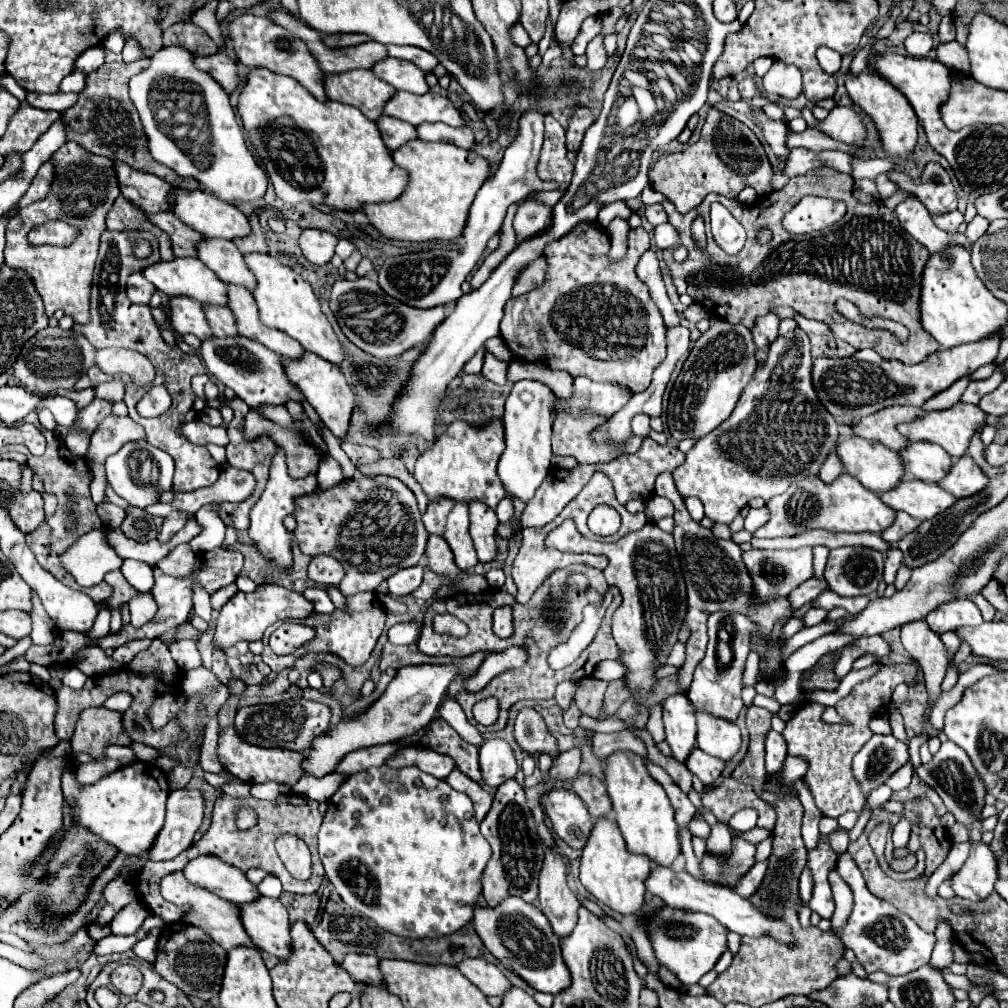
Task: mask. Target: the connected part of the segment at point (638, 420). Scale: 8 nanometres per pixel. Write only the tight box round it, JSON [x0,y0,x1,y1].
[632,414,650,438]

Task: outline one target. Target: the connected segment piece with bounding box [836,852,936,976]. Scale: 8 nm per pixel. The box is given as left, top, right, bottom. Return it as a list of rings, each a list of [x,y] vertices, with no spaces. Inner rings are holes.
[[[848,852],[840,854],[836,870],[840,872],[840,876],[844,878],[844,882],[850,886],[850,890],[854,894],[852,912],[850,912],[844,928],[838,930],[838,938],[842,940],[842,944],[846,948],[850,948],[856,954],[856,958],[864,966],[864,970],[868,974],[880,970],[888,976],[904,976],[904,974],[914,972],[920,966],[928,964],[932,948],[936,944],[936,936],[928,934],[920,926],[916,926],[916,922],[912,922],[912,918],[908,918],[894,904],[876,898],[866,888],[862,872],[858,870],[856,862],[852,860],[852,856]]]

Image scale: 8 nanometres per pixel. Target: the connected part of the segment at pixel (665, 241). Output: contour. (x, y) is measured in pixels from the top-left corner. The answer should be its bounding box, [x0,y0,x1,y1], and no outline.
[654,222,680,250]

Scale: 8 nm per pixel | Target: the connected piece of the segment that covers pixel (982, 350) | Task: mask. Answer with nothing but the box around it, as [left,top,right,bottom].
[812,336,1002,418]

